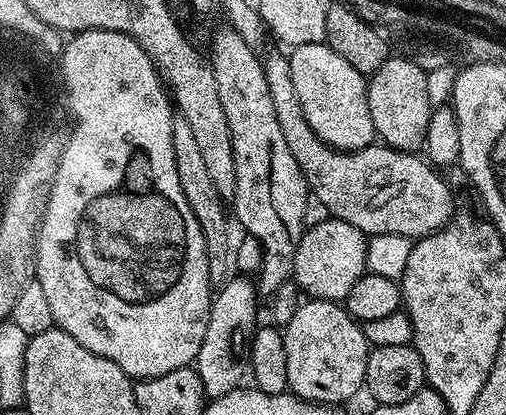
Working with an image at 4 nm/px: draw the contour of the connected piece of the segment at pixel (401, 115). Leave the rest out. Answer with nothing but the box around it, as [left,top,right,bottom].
[366,54,432,153]

